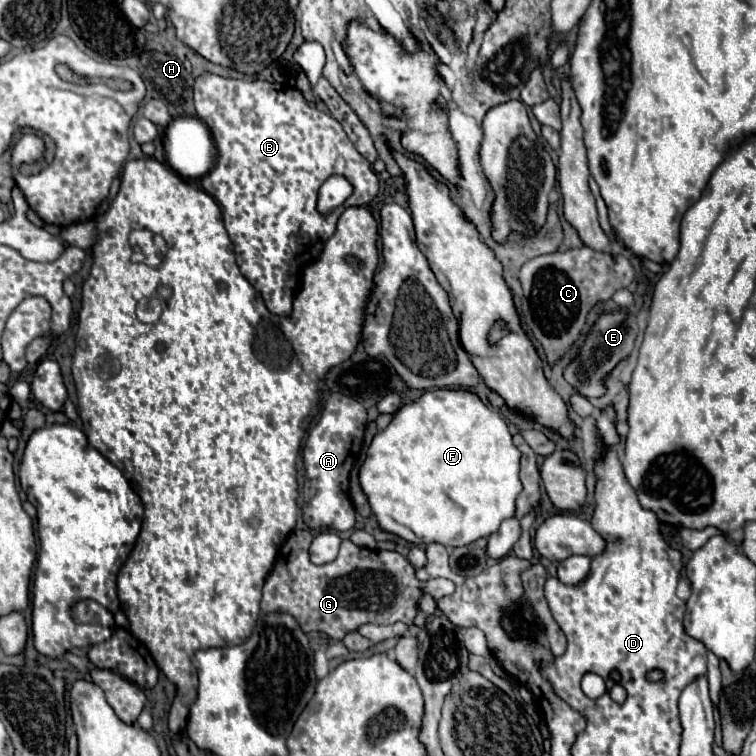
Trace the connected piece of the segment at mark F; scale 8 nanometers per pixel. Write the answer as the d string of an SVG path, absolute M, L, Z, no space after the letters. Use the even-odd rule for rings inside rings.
M432 389L432 391L424 391L414 403L402 405L394 419L390 421L390 425L384 431L378 431L366 451L366 459L360 467L360 485L370 501L370 507L380 523L380 527L384 531L396 533L402 539L416 543L416 545L426 545L426 543L442 543L446 547L460 547L460 545L470 545L480 537L488 537L492 535L500 523L508 517L512 517L516 513L516 497L522 491L522 483L518 479L518 469L520 469L520 451L518 447L512 443L512 435L508 431L506 421L500 417L500 413L490 407L486 407L486 403L472 391L468 389Z

